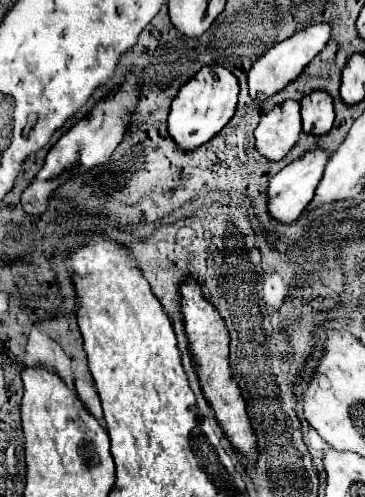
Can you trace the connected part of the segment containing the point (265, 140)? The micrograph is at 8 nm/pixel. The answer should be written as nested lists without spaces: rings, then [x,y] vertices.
[[[287,100],[267,112],[255,130],[255,148],[271,162],[285,158],[301,134],[299,102]]]

